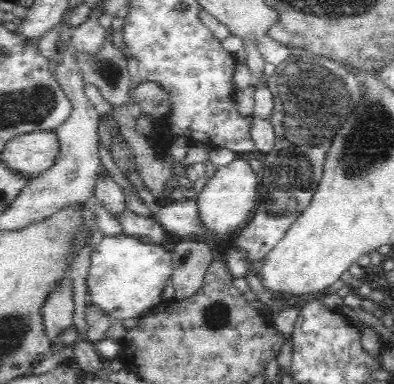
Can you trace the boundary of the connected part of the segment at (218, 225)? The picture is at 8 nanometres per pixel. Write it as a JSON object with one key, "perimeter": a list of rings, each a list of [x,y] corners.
{"perimeter":[[[235,158],[226,165],[216,167],[214,176],[206,181],[197,196],[200,220],[208,232],[207,237],[224,238],[226,234],[232,234],[246,225],[259,197],[258,174],[252,171],[247,160]]]}

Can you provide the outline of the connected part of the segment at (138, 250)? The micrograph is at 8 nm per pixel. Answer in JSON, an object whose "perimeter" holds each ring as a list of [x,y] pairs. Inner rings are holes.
{"perimeter":[[[119,234],[117,237],[105,236],[92,250],[89,272],[86,278],[88,286],[87,300],[94,302],[102,311],[110,316],[112,321],[121,322],[129,318],[142,318],[162,302],[164,287],[168,285],[173,271],[171,252],[164,249],[163,245],[146,243],[138,237]]]}

